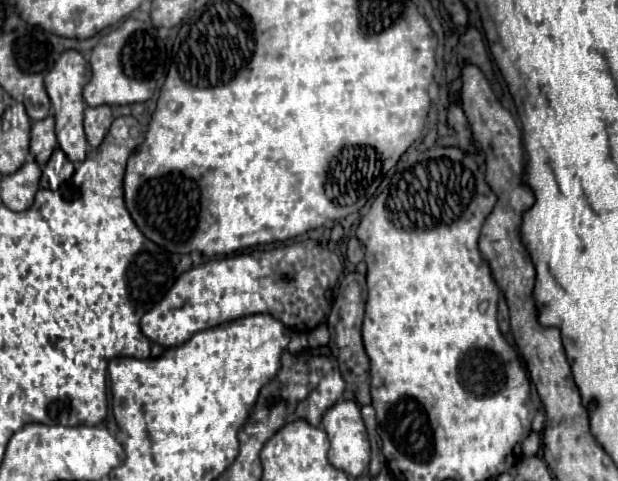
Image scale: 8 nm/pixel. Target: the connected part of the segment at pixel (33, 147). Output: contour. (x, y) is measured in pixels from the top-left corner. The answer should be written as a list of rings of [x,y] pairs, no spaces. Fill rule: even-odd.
[[[48,115],[42,121],[32,123],[30,133],[30,153],[38,161],[38,165],[44,165],[52,151],[56,149],[56,133],[54,133],[54,117]]]

